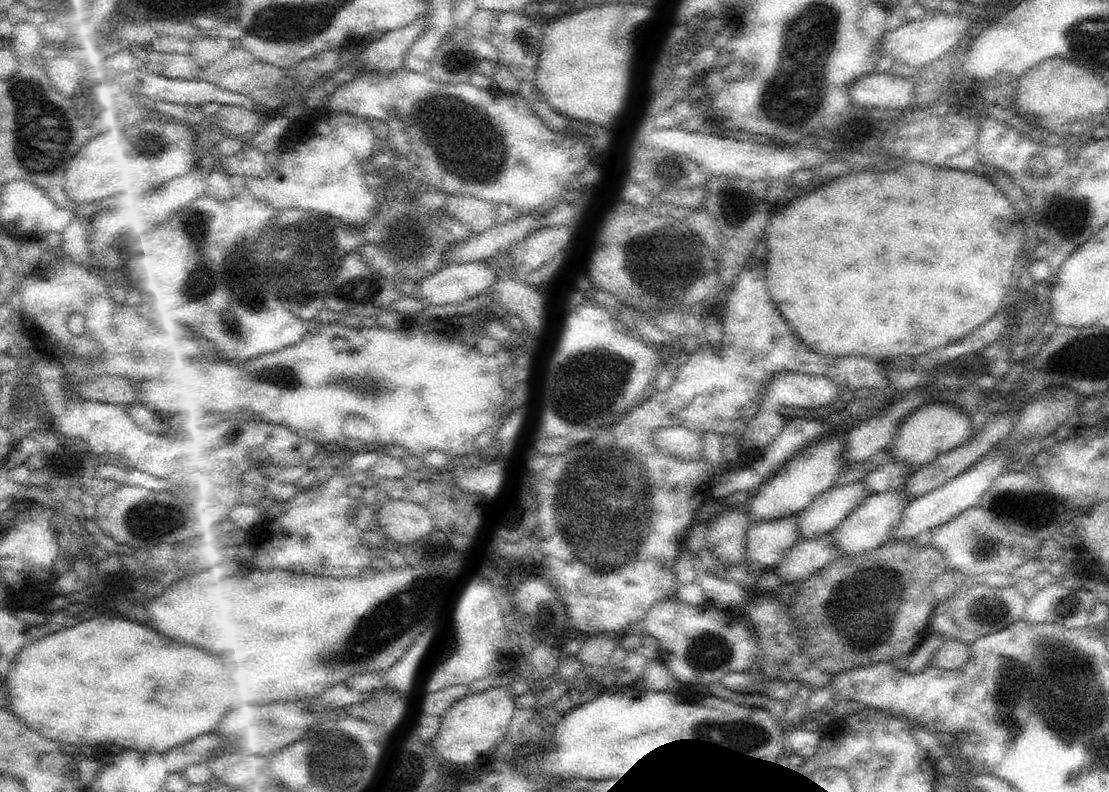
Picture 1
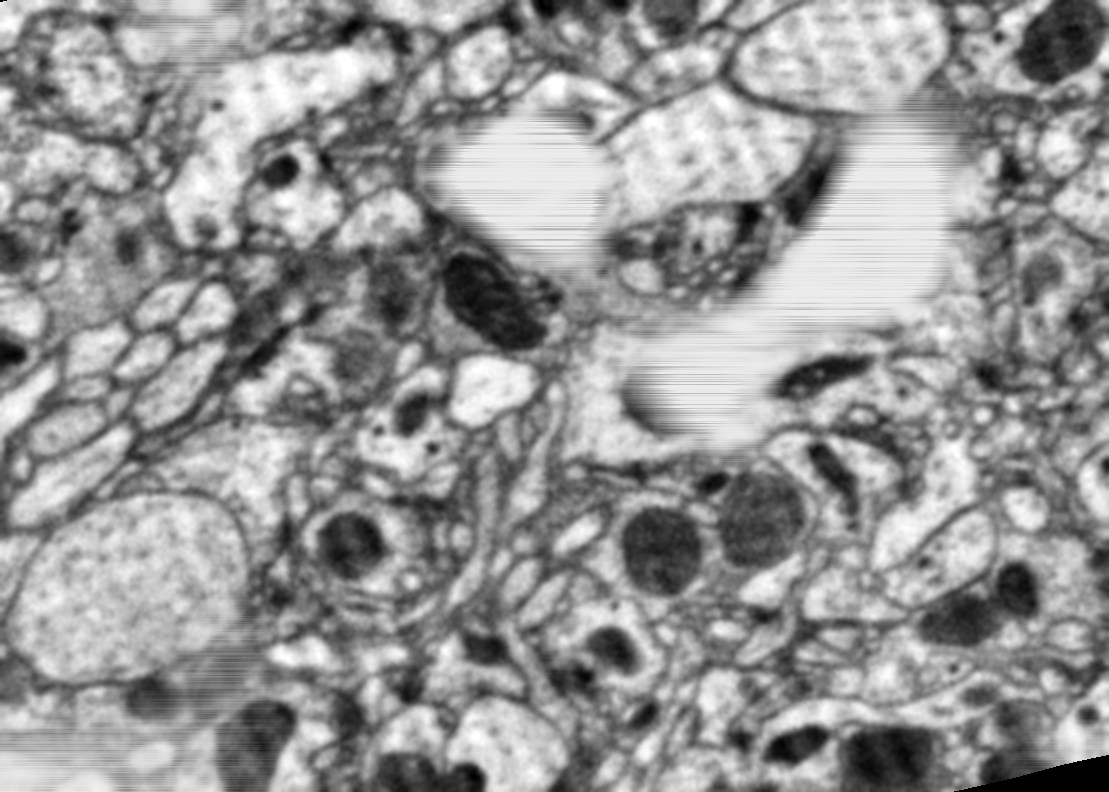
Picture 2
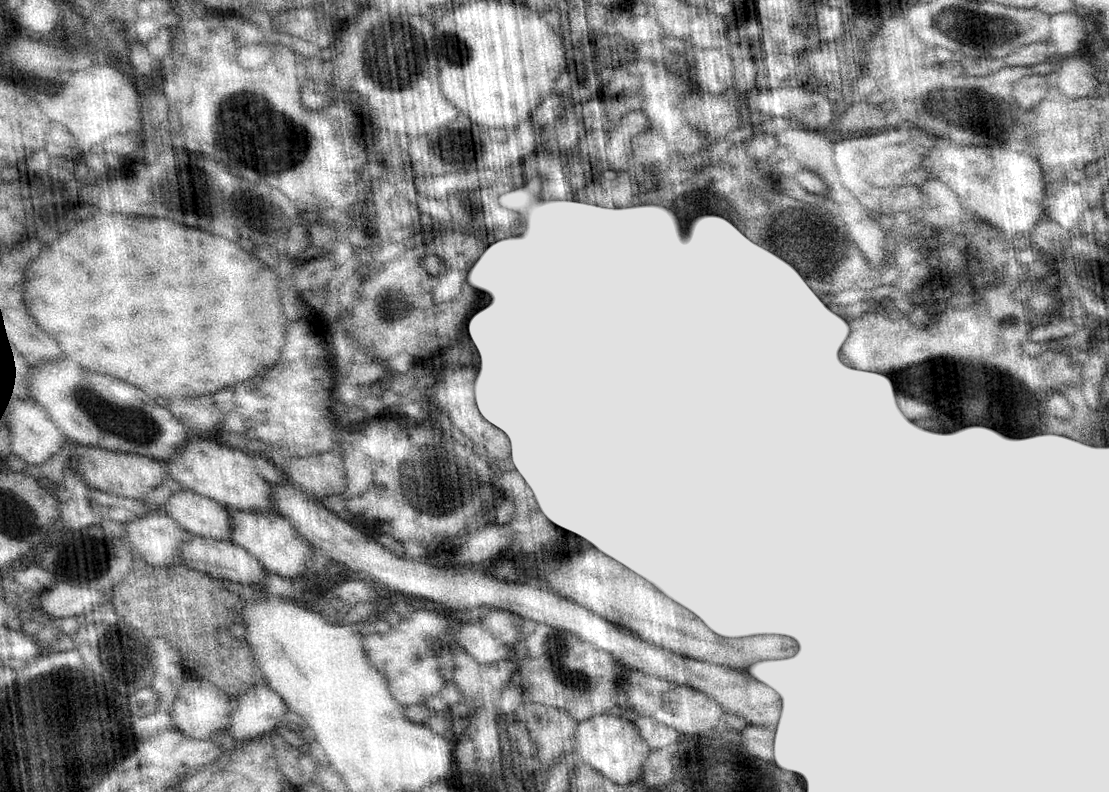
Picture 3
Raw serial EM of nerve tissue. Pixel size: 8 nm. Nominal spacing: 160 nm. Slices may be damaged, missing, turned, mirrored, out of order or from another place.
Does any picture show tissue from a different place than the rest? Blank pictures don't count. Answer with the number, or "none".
none

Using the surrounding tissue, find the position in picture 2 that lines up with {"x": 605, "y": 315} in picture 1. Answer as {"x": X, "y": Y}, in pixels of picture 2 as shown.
{"x": 402, "y": 484}

